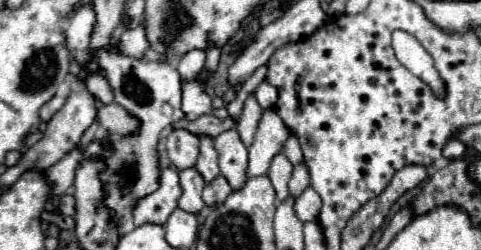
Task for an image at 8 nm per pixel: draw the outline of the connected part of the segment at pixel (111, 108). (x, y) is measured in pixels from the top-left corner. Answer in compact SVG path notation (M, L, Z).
M96 98L96 120L104 130L108 130L110 134L120 134L120 136L134 132L138 126L138 122L132 116L128 116L118 104L114 102L104 104L98 98Z

